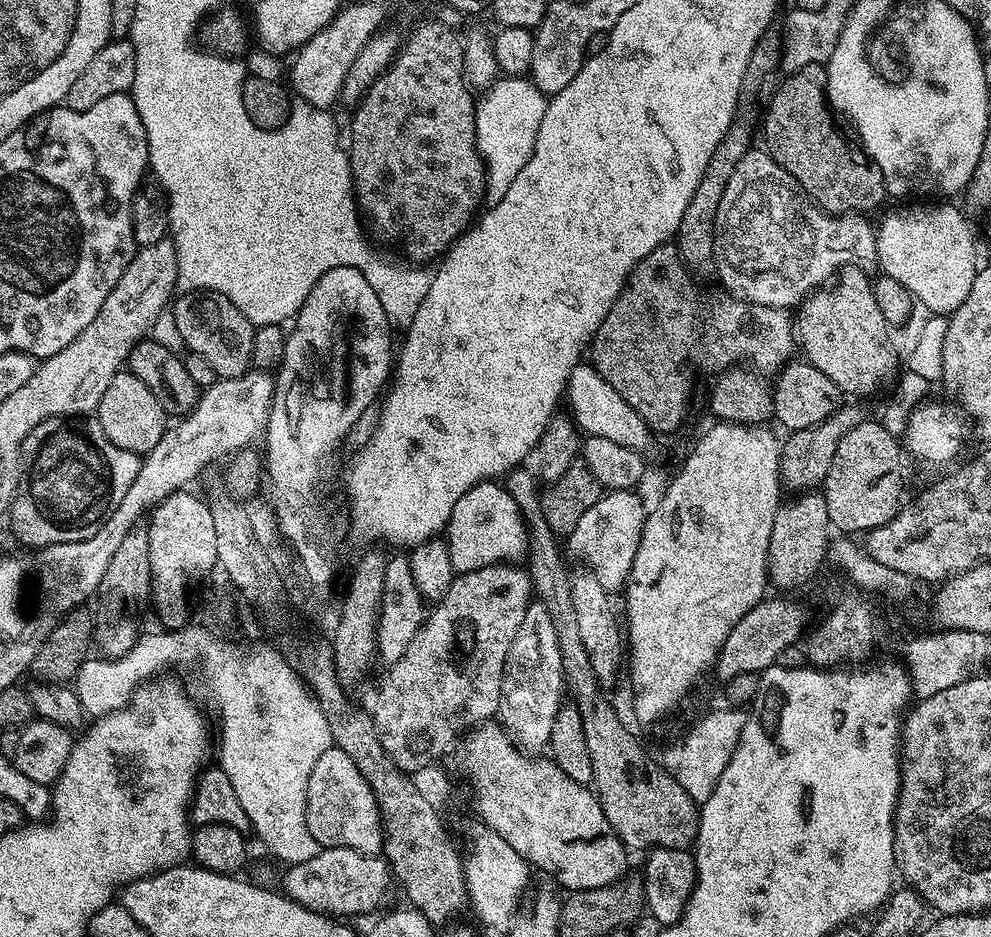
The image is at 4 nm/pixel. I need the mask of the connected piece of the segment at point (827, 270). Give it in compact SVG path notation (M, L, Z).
M749 150L734 166L734 174L730 174L730 182L726 186L726 192L722 194L722 200L718 202L718 212L716 214L716 233L714 234L714 258L716 259L715 279L720 279L719 287L728 295L745 300L751 304L761 304L762 306L774 306L775 308L791 309L799 305L804 297L815 292L817 288L827 285L842 268L861 268L872 270L877 267L876 258L876 234L877 229L871 224L869 217L864 214L849 214L847 216L834 216L831 212L824 212L812 203L809 196L801 192L798 182L766 150Z

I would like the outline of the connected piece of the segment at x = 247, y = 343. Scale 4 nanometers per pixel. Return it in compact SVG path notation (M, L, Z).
M207 290L185 292L175 297L170 311L178 326L181 345L188 352L202 354L214 366L217 377L234 378L253 367L254 325L230 298Z

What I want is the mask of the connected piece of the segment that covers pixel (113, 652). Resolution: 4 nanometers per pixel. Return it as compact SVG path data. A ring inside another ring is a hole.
M137 526L122 538L122 546L114 550L114 558L110 558L110 566L106 566L106 574L102 574L99 595L104 595L104 609L94 624L94 644L101 648L105 657L125 656L134 646L139 638L142 628L136 625L136 620L128 616L128 612L122 605L131 598L135 592L147 593L152 586L152 571L148 562L148 529L144 526Z

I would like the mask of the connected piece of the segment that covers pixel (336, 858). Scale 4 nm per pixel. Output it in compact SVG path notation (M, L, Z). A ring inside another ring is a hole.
M321 848L308 862L293 864L284 876L283 891L291 900L325 914L368 912L388 896L394 872L383 855L371 856L349 848Z

